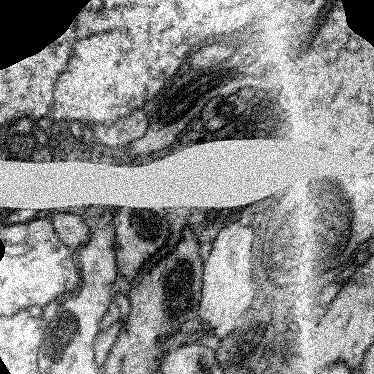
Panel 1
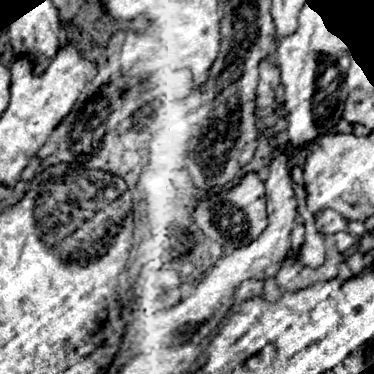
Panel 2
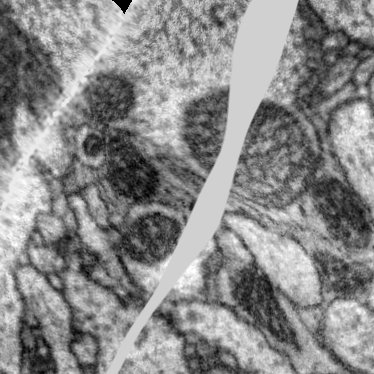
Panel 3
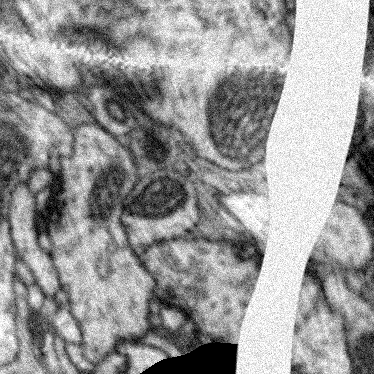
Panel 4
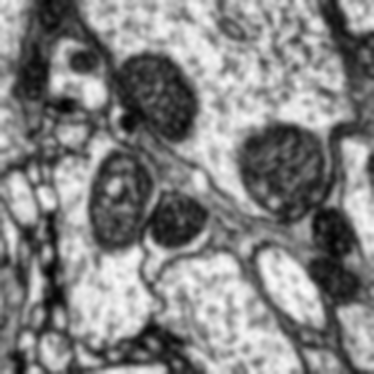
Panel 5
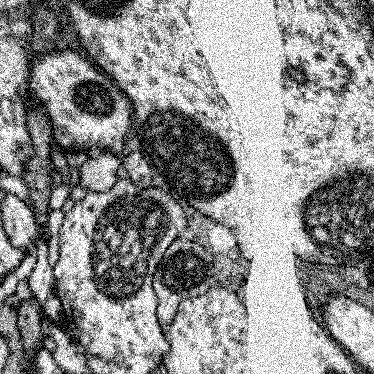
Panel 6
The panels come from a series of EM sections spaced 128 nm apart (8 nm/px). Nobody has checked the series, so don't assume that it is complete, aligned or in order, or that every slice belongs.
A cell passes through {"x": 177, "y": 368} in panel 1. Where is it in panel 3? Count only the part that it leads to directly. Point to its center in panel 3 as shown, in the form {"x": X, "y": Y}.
{"x": 365, "y": 342}

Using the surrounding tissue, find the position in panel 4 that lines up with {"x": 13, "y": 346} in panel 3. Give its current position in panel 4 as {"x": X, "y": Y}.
{"x": 12, "y": 318}

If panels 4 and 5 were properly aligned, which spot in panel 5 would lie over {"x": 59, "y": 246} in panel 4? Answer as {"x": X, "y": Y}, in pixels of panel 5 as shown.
{"x": 65, "y": 259}

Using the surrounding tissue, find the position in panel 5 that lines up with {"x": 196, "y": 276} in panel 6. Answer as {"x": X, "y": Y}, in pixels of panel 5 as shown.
{"x": 199, "y": 229}

